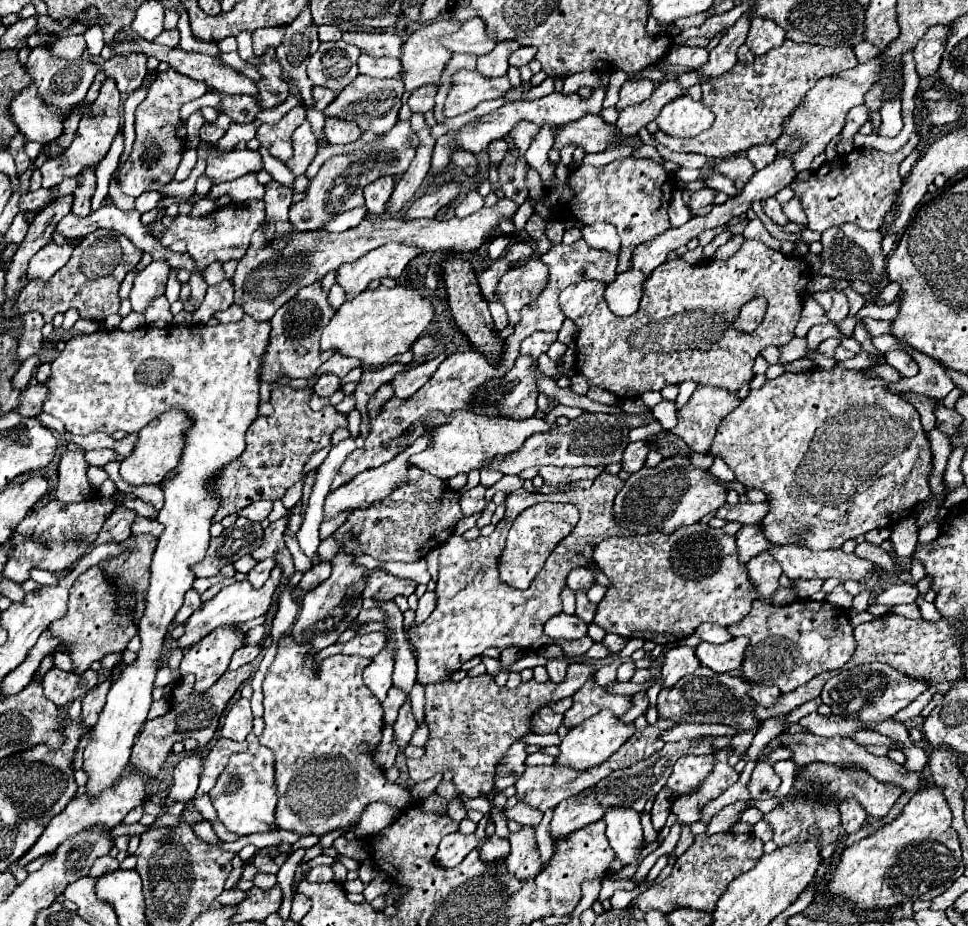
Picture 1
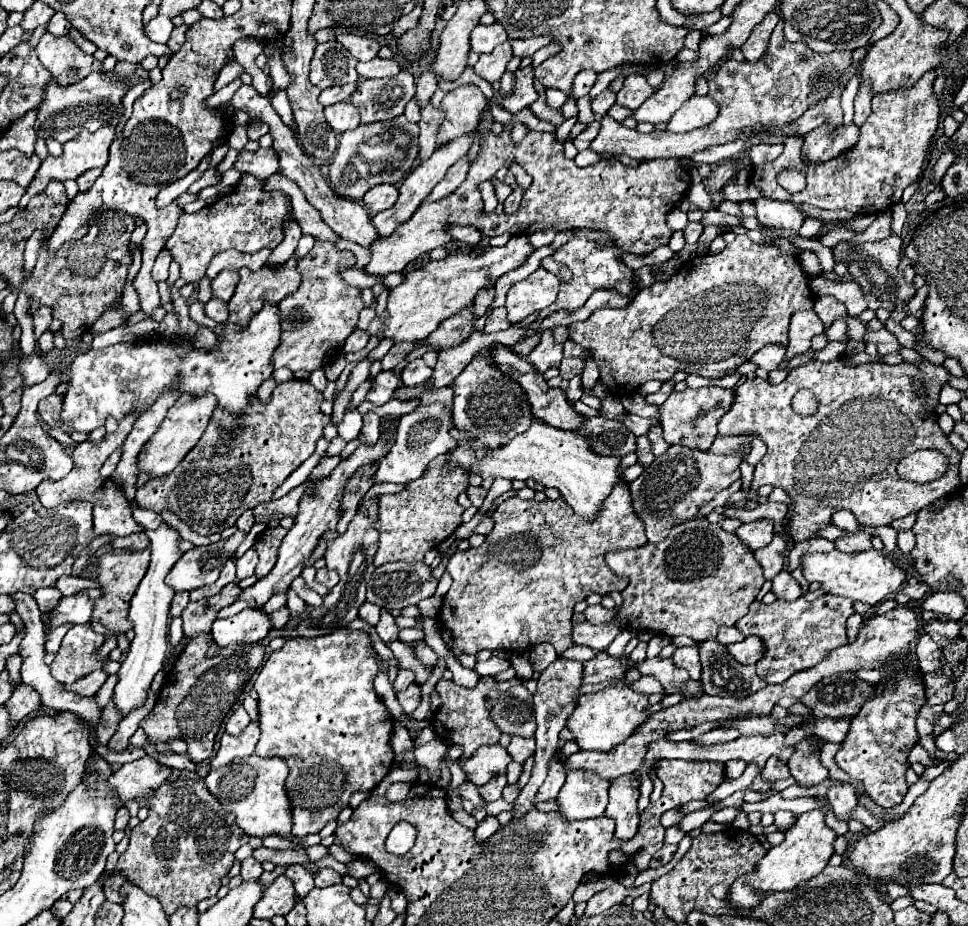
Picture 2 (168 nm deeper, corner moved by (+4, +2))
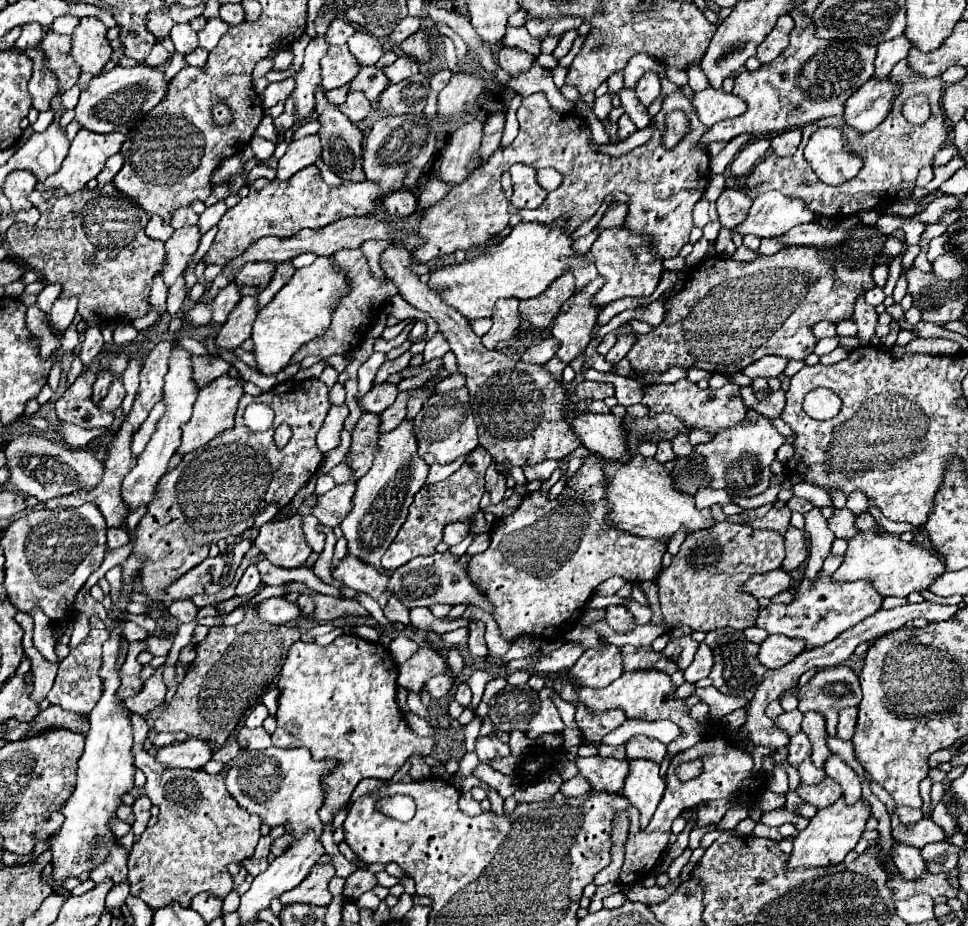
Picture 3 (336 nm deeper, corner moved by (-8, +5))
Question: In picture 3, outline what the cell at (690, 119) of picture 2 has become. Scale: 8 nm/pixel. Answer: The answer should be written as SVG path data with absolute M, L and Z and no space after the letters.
M706 88L698 92L692 100L694 108L698 110L698 118L704 126L714 126L716 122L742 116L746 112L746 102L734 94L728 94L724 90Z

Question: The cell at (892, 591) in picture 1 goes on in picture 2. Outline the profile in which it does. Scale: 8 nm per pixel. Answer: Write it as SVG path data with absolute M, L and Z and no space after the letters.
M918 583L918 585L904 585L902 587L902 593L906 593L910 599L914 599L914 601L920 601L920 599L924 599L926 595L930 595L932 593L932 589L926 585L926 583Z

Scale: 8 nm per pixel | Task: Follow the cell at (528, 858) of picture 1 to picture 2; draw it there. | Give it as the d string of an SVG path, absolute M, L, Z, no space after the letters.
M558 657L554 663L550 663L540 679L538 679L538 691L534 695L534 707L536 707L536 721L538 721L538 729L536 729L536 753L534 753L534 767L532 767L532 775L526 783L526 787L520 791L516 803L514 803L514 809L512 809L512 821L518 821L522 819L522 815L530 813L536 809L536 803L534 803L534 797L540 789L540 785L544 783L546 775L548 775L548 765L550 761L556 757L556 749L558 749L558 733L566 727L566 721L568 721L568 715L572 713L574 709L574 697L580 693L580 681L582 677L582 663L580 661L570 661L570 659L564 659L564 657Z

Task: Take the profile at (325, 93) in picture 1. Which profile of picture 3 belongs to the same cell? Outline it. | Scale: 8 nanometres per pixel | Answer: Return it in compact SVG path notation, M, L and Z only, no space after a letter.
M364 66L358 72L358 76L350 82L350 90L360 90L366 94L366 98L370 102L376 102L388 84L390 84L390 80L386 78L386 74L382 70L378 70L376 66Z

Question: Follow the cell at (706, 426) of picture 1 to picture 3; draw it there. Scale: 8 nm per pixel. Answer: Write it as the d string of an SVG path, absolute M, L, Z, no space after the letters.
M678 380L676 384L652 384L652 386L644 388L642 404L648 408L648 416L672 412L672 414L680 416L690 430L706 428L710 434L718 434L726 428L732 428L734 424L742 422L746 416L746 406L742 402L740 388L734 384L726 384L718 390L714 390L714 388L700 390L690 380Z

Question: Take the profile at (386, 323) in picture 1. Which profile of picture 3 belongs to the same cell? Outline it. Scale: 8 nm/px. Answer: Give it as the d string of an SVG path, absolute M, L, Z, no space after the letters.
M564 214L558 222L546 226L540 222L520 222L512 228L512 234L506 236L500 244L486 248L478 258L464 260L456 266L444 266L430 274L430 288L438 290L440 284L448 284L450 290L438 290L442 300L450 304L454 310L466 316L466 320L474 318L490 318L494 312L494 304L498 298L534 298L542 294L556 278L570 272L570 264L560 258L582 258L594 264L594 256L590 252L576 254L572 250L572 236L566 232L566 222L570 220Z

